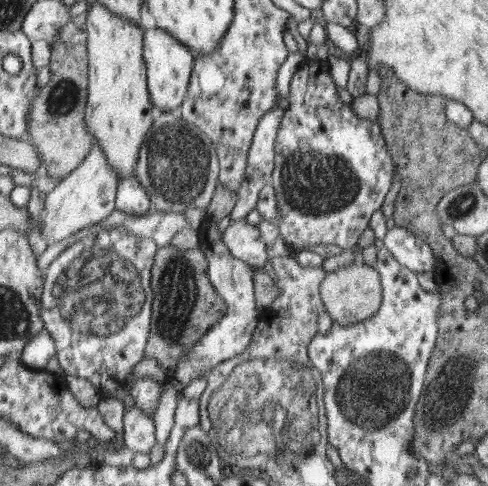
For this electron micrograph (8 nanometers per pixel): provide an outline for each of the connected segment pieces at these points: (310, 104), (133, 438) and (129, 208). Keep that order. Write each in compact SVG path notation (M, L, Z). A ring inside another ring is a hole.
M309 60L294 72L294 76L292 76L289 84L287 102L284 116L280 122L280 128L278 128L275 164L270 182L270 186L276 190L276 202L278 202L278 209L280 210L281 218L277 224L279 237L284 240L285 244L293 245L295 248L310 248L310 246L317 246L320 243L322 245L336 245L343 249L352 249L355 245L359 244L361 235L369 228L372 214L382 208L386 194L392 188L392 176L395 165L387 148L380 125L377 122L369 121L356 115L350 105L342 102L338 96L338 87L330 74L327 61L318 62Z
M134 403L124 413L123 426L122 440L125 441L125 446L138 452L150 454L152 447L156 443L155 424L144 413L144 409Z
M130 174L118 182L115 210L122 210L130 216L144 216L152 212L153 203L154 200L149 198L149 194L135 174Z

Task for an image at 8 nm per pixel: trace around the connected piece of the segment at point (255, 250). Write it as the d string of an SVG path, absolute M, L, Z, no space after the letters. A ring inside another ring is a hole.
M246 218L230 221L230 226L221 236L224 245L230 250L231 256L246 261L253 268L269 265L267 244L256 226L247 223Z

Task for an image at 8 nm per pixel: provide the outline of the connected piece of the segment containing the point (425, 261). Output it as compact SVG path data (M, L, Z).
M394 227L388 230L383 241L392 257L405 268L417 274L434 271L435 257L431 248L408 229Z

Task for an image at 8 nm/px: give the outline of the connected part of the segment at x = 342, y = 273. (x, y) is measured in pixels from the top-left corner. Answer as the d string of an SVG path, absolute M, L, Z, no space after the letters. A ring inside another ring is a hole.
M356 260L346 267L326 274L319 285L316 294L323 302L322 308L330 315L334 326L350 326L359 323L369 319L381 308L383 295L380 276L374 268L367 266L362 260Z

